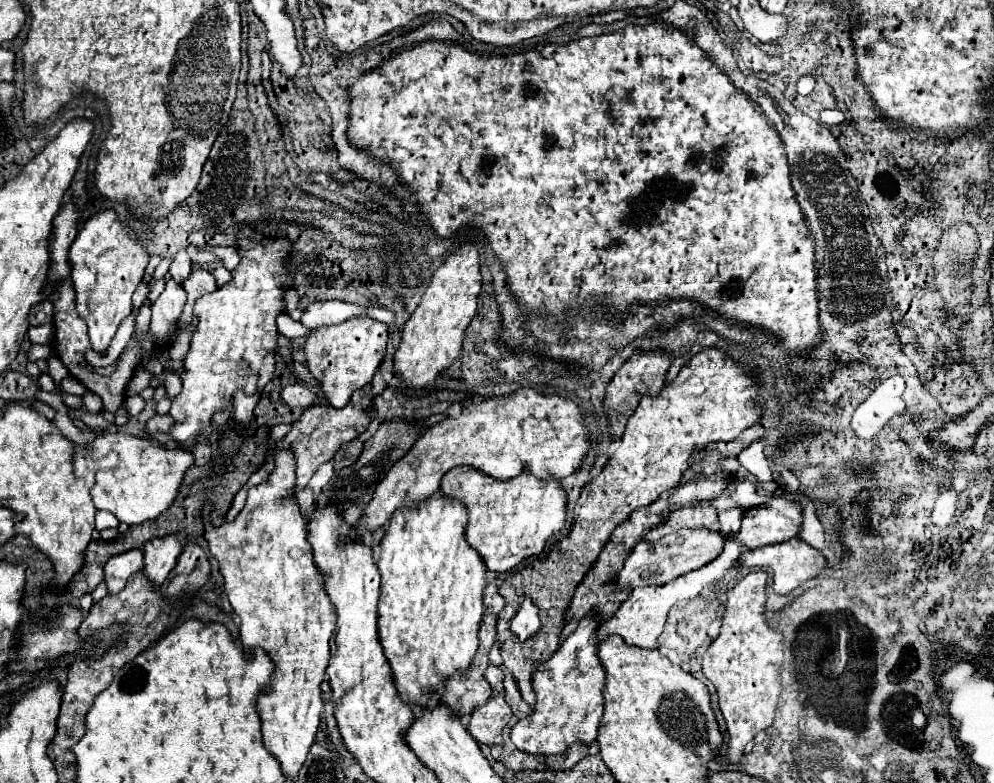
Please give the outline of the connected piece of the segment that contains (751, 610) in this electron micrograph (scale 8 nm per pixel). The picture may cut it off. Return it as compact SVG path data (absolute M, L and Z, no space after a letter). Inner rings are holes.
M753 570L741 578L729 592L723 610L721 634L703 654L703 674L713 682L719 694L719 708L727 722L729 748L727 764L737 764L757 732L773 724L775 704L779 700L779 666L783 662L783 638L771 630L763 618L767 572Z

